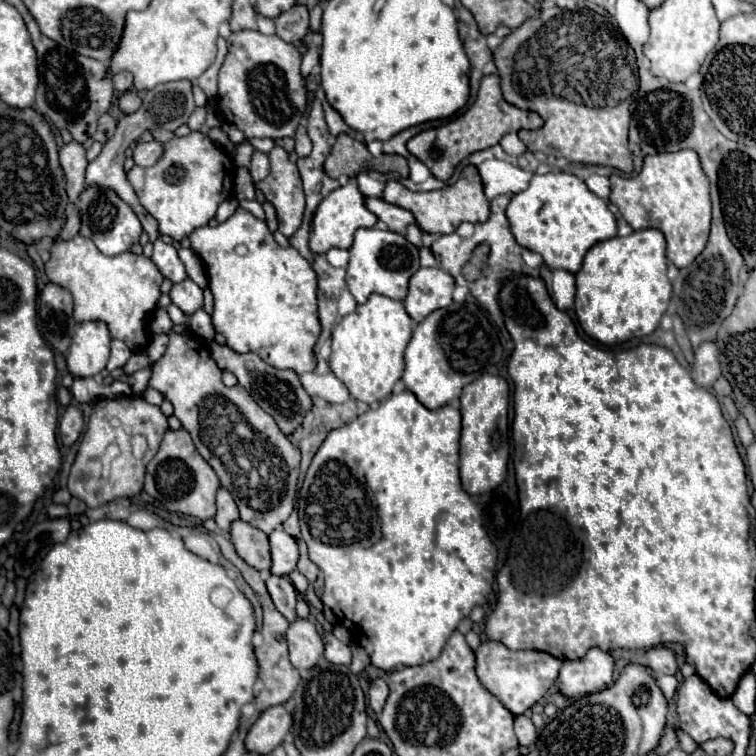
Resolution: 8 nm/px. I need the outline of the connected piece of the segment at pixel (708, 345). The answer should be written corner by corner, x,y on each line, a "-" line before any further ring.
705,342
695,352
693,380
701,388
711,388
719,376
721,376
721,368
717,360
717,346
715,342

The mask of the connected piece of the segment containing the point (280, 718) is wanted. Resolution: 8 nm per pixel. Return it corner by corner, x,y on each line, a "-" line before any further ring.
283,706
267,708
251,726
245,738
245,748
255,754
271,754
271,750
283,742
291,724
293,716

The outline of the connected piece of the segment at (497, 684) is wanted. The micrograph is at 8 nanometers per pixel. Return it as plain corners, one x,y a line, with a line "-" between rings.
483,642
475,650
475,672
481,684
515,716
525,714
557,680
561,660
535,650
509,650
501,642

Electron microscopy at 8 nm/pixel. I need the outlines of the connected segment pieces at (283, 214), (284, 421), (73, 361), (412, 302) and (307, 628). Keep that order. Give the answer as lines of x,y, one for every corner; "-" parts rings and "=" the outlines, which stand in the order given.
275,146
269,152
269,162
269,176
257,182
255,188
259,188
263,196
273,204
279,220
279,232
289,238
301,226
305,210
299,170
289,162
289,156
281,146
=
217,342
209,344
211,356
213,360
219,364
221,370
233,372
239,380
239,384
253,396
253,400
275,418
277,426
283,430
283,434
291,434
293,430
297,430
301,426
303,416
311,410
311,398
309,394
303,390
299,376
293,370
279,370
273,368
269,364
265,364
255,352
247,352
247,354
237,354
233,352
229,346
219,346
=
83,322
69,346
67,368
77,378
99,374
109,358
111,334
103,322
=
419,268
409,280
409,292
403,300
407,314
421,322
433,310
451,304
455,280
441,268
=
297,618
285,632
291,664
299,670
313,668
323,656
323,640
309,618

